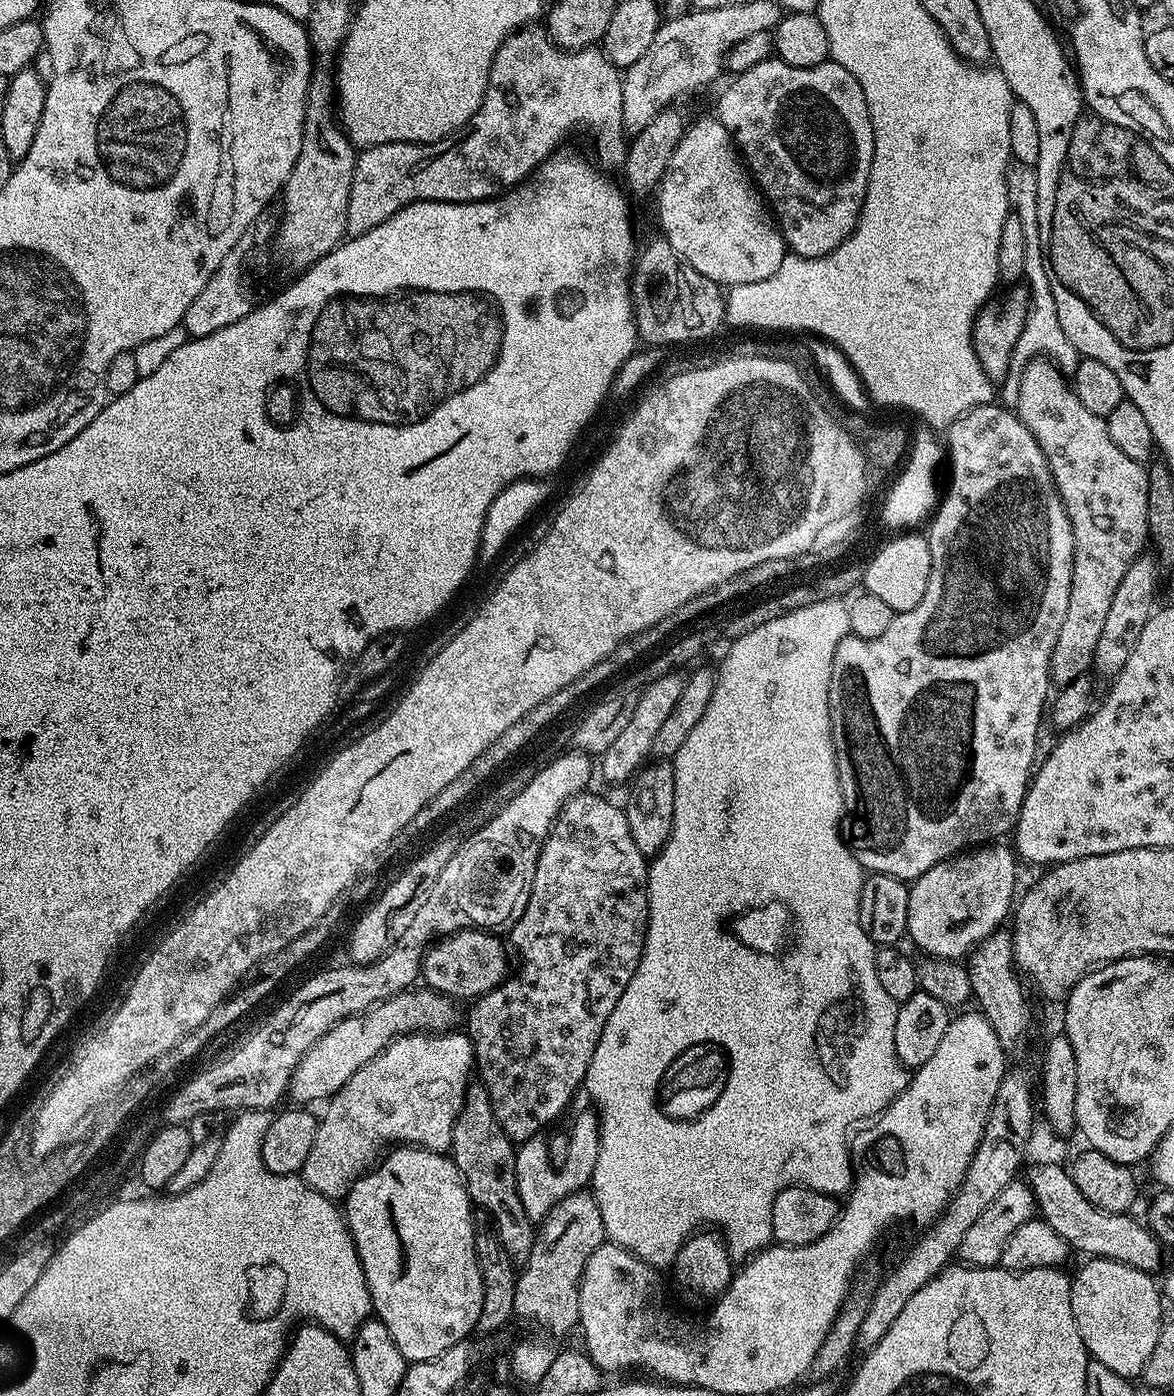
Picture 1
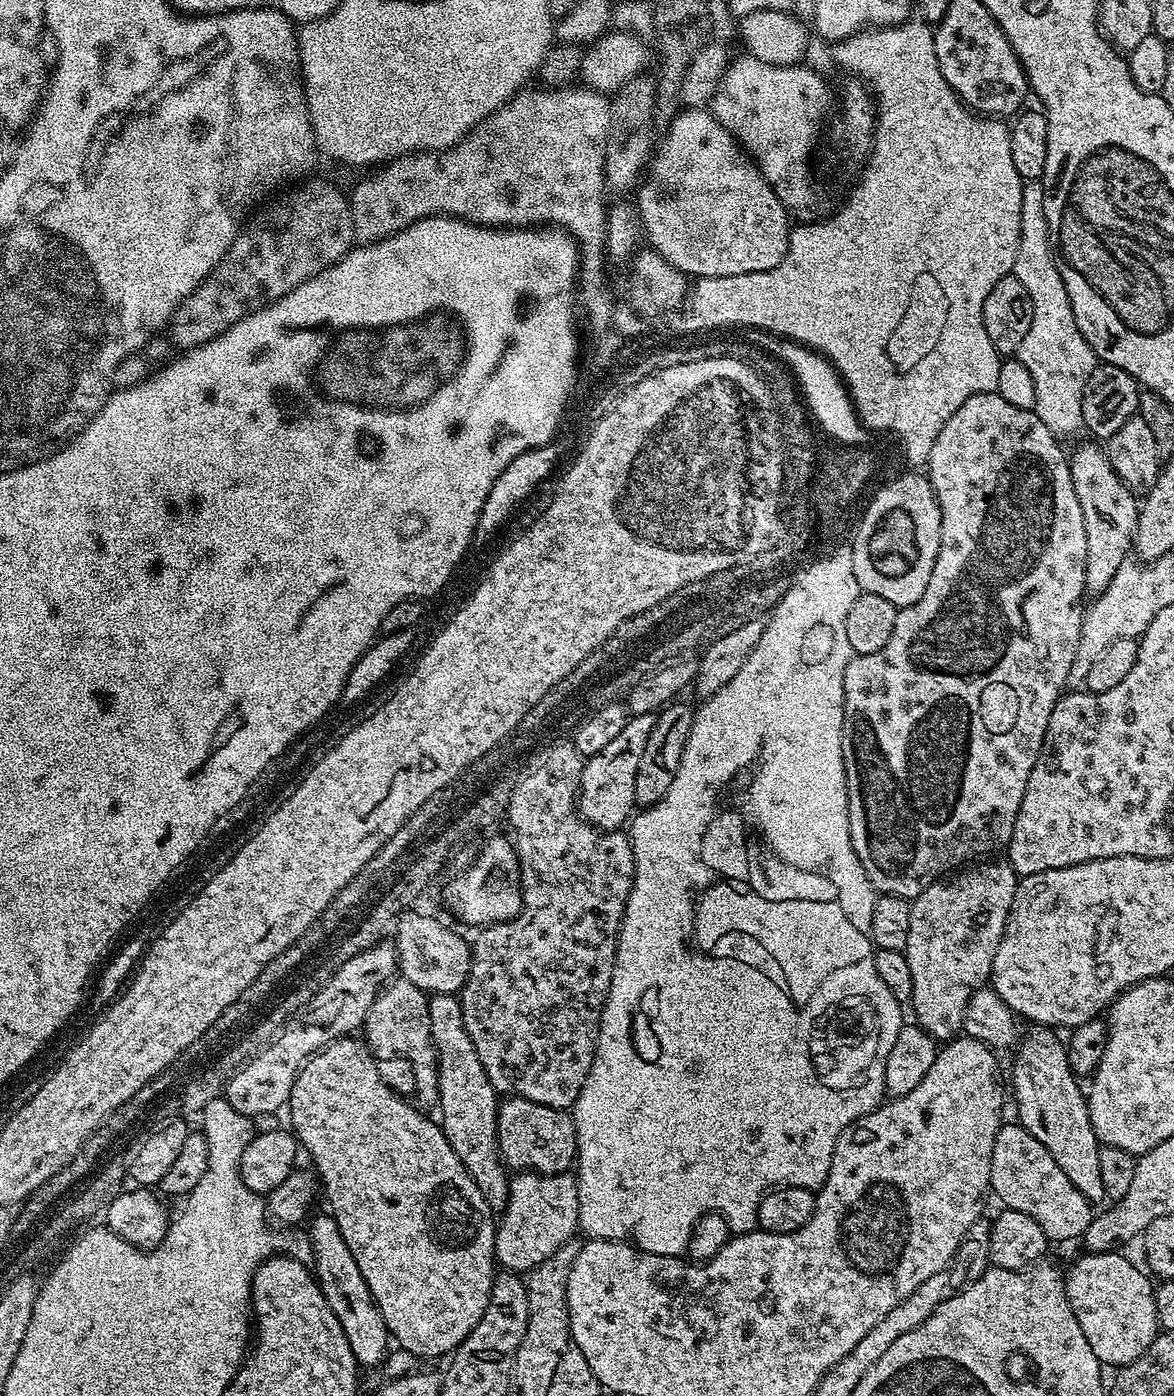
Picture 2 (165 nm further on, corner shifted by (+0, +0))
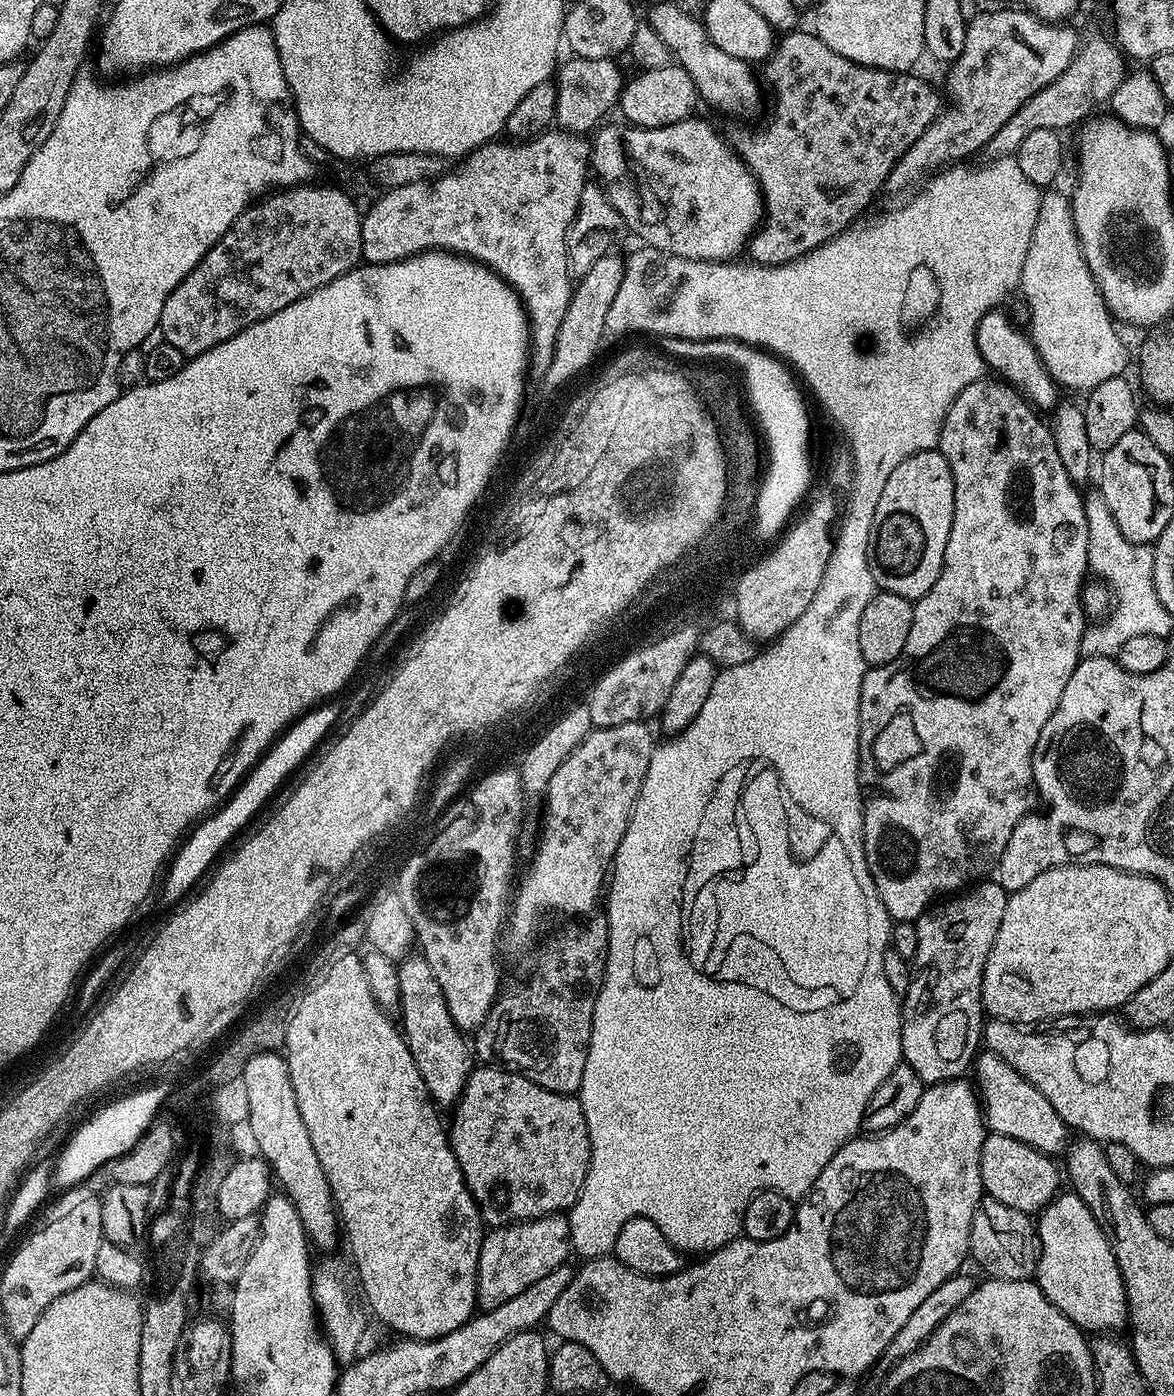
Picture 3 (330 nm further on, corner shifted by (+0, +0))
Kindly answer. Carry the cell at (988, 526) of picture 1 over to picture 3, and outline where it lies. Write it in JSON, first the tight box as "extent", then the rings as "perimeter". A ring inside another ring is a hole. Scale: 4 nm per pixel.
{"extent":[860,378,1090,922],"perimeter":[[[996,378],[974,382],[966,386],[958,398],[954,398],[954,406],[950,406],[946,414],[938,445],[939,452],[948,459],[954,478],[954,522],[950,526],[942,570],[934,586],[930,586],[925,596],[912,605],[910,635],[906,638],[906,646],[902,646],[902,654],[888,664],[869,667],[862,678],[860,778],[867,787],[868,784],[872,787],[873,792],[873,796],[869,795],[864,802],[864,853],[882,906],[886,906],[889,917],[896,922],[915,922],[937,898],[959,893],[965,886],[987,877],[984,875],[987,872],[989,875],[999,864],[1002,850],[1006,850],[1006,842],[1010,842],[1010,834],[1014,834],[1014,826],[1018,826],[1018,822],[1033,811],[1032,803],[1037,803],[1032,755],[1042,734],[1042,726],[1050,722],[1050,714],[1054,714],[1062,698],[1062,690],[1066,690],[1066,682],[1070,682],[1070,674],[1074,674],[1076,665],[1082,659],[1080,643],[1084,637],[1086,617],[1080,593],[1086,583],[1084,575],[1090,572],[1084,498],[1070,474],[1066,474],[1062,458],[1058,458],[1051,427],[1045,421],[1043,424],[1036,415],[1037,409],[1015,388]]]}

